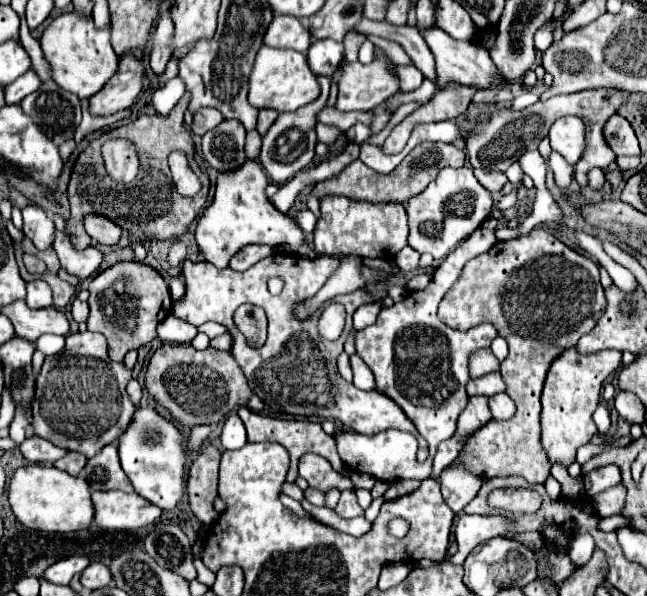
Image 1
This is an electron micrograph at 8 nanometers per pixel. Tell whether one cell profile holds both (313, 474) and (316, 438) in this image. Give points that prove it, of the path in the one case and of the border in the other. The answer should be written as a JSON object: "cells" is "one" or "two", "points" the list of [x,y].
{"cells":"two","points":[[298,475],[298,462],[306,453],[316,453],[325,457],[333,466],[333,469],[340,472]]}

